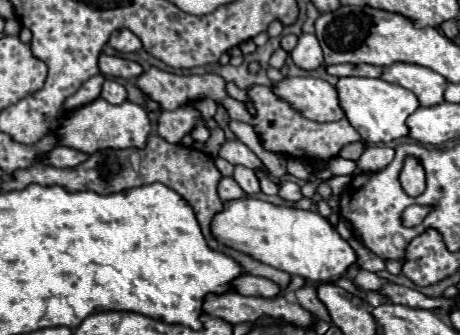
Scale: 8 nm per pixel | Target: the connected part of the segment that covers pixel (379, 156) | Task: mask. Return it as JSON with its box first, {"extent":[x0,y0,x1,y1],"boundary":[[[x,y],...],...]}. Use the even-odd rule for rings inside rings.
{"extent":[357,147,395,173],"boundary":[[[367,147],[357,161],[357,167],[363,173],[375,173],[385,169],[393,161],[393,157],[395,157],[393,147]]]}

